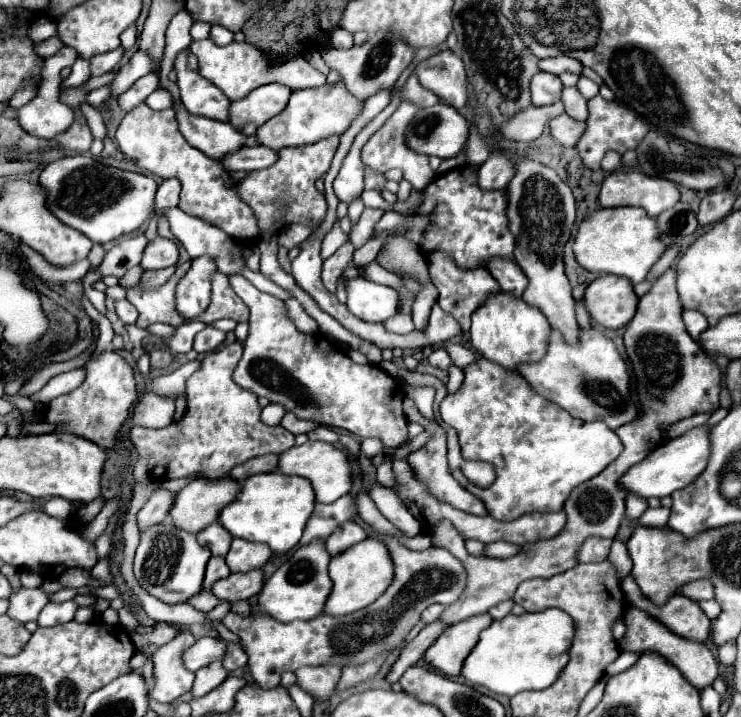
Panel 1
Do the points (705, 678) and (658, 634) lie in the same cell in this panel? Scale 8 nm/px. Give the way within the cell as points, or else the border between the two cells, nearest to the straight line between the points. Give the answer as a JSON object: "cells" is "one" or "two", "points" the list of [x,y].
{"cells":"one","points":[[686,652]]}

